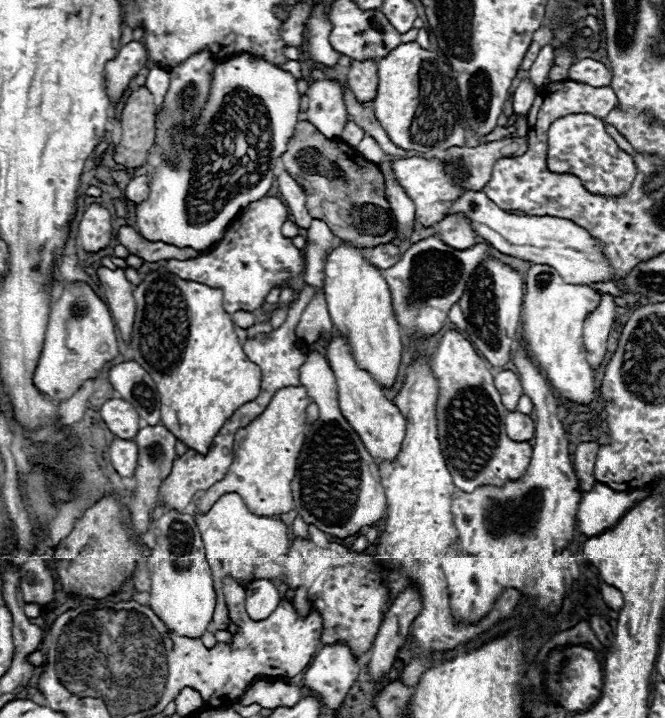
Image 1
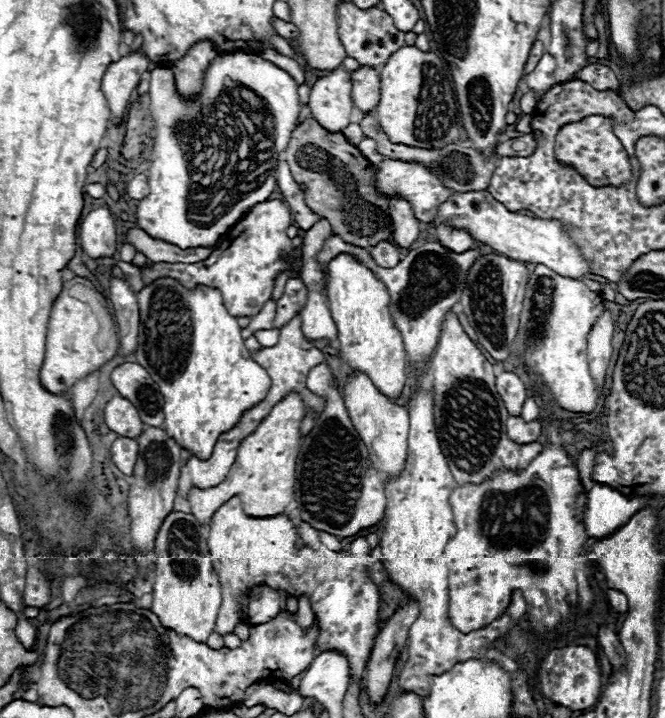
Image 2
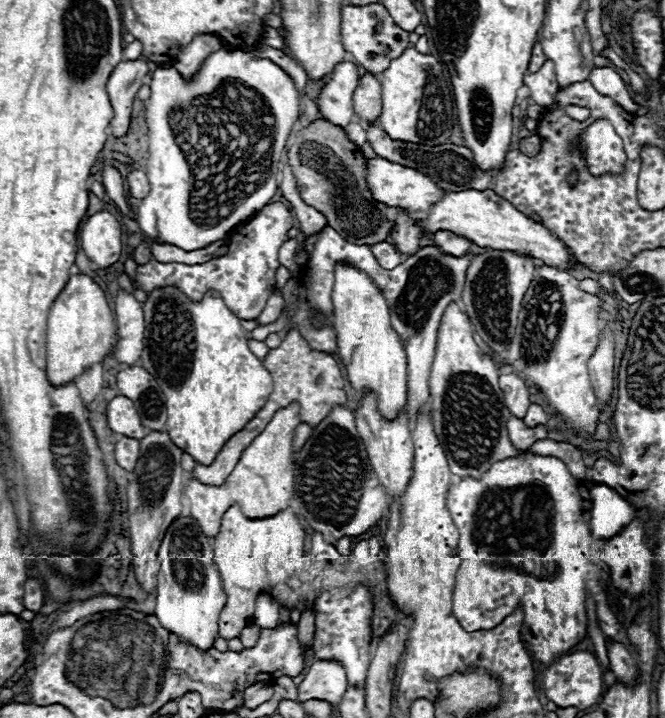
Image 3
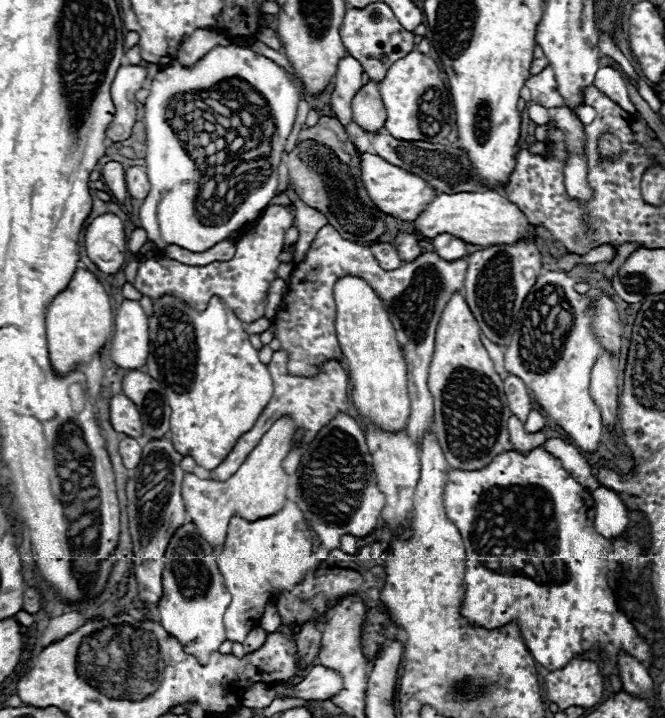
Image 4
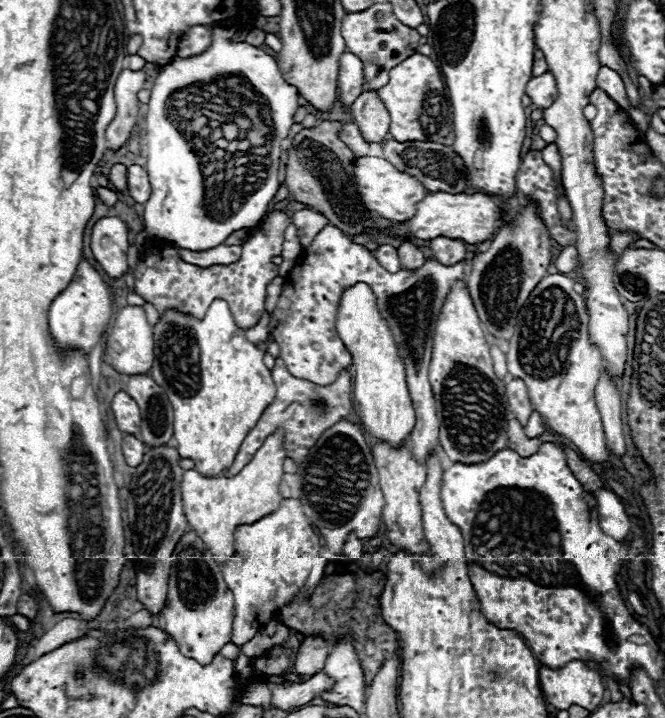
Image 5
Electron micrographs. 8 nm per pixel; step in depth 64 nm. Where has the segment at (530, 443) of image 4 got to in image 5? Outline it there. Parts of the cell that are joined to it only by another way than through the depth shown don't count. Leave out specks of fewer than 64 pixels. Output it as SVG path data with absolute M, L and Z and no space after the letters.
M512 418L508 422L508 448L510 450L518 452L522 458L528 458L528 456L532 456L538 450L540 444L542 444L540 438L528 438L524 434L522 424L516 418Z

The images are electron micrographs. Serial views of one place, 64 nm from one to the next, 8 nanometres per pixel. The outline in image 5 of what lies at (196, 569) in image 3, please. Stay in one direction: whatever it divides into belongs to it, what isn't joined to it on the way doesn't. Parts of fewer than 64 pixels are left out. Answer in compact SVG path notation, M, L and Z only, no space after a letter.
M188 530L178 540L172 558L174 562L168 578L168 598L162 610L166 620L164 630L178 642L178 648L184 656L190 656L206 666L212 662L214 654L220 652L226 642L230 642L234 596L222 578L218 562L206 550L204 542L194 530Z

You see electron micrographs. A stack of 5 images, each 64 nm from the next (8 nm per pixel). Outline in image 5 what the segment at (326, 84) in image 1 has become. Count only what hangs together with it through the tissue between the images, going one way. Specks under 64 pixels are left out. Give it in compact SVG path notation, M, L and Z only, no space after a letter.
M350 52L340 56L340 72L338 72L338 100L344 108L348 108L362 92L364 72L362 62Z

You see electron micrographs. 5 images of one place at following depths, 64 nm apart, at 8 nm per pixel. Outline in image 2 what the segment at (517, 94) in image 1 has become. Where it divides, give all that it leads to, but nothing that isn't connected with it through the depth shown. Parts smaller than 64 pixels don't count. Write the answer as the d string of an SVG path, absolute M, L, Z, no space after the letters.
M534 90L524 92L522 98L520 98L520 110L522 110L524 114L532 114L534 106L536 106L536 94L534 94Z

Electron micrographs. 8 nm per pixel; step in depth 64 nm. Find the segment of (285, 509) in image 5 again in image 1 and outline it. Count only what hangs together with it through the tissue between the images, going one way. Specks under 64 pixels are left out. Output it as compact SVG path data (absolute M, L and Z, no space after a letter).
M224 494L224 496L220 496L206 514L194 512L194 522L196 522L196 526L198 526L198 530L200 530L200 536L202 536L204 556L206 556L206 560L208 560L208 564L210 564L210 572L212 572L212 580L214 580L214 590L216 590L216 608L214 608L214 616L212 616L212 628L216 628L216 630L226 630L226 626L230 624L230 618L228 618L228 608L226 608L226 604L224 604L222 578L224 578L224 576L232 576L232 578L236 578L240 584L252 582L252 580L254 580L252 570L254 570L258 558L268 558L270 562L282 568L282 574L284 574L284 570L286 570L286 576L288 576L288 572L294 572L293 564L286 562L288 526L286 526L284 522L280 522L278 518L266 518L266 516L256 516L256 514L248 512L248 506L244 504L244 500L242 500L238 494Z

